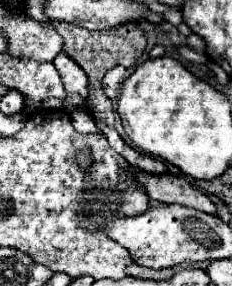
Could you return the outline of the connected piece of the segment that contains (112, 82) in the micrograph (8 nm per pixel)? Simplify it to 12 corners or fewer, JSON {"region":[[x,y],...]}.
{"region":[[115,66],[103,78],[103,92],[117,98],[125,66]]}

